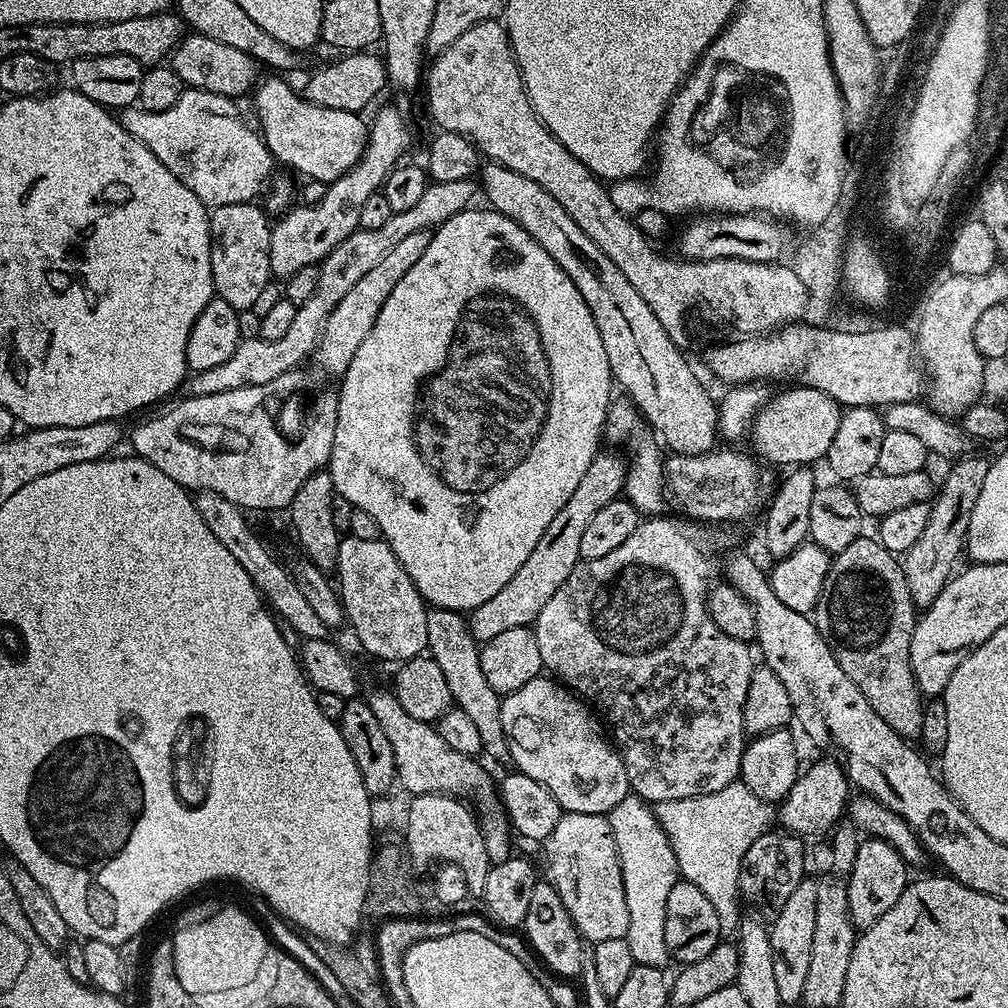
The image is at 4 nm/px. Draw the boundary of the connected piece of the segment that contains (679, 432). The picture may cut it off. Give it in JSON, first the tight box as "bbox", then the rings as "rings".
{"bbox":[478,162,720,456],"rings":[[[488,162],[479,169],[478,180],[491,211],[518,222],[518,226],[566,270],[570,282],[578,286],[578,294],[586,298],[586,306],[590,306],[590,314],[594,314],[594,322],[598,322],[598,334],[602,334],[602,346],[606,346],[613,381],[624,387],[623,395],[642,413],[647,427],[659,437],[663,447],[681,456],[702,456],[713,451],[718,444],[720,426],[717,401],[714,396],[712,400],[696,378],[691,362],[680,353],[683,352],[681,345],[666,334],[662,322],[654,318],[654,310],[646,306],[642,294],[626,282],[626,274],[594,246],[591,238],[582,234],[578,222],[562,210],[562,202],[558,202],[554,194],[542,190],[538,182],[530,182],[526,174]]]}

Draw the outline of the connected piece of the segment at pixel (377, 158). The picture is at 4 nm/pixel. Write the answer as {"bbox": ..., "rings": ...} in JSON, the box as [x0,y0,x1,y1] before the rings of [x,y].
{"bbox":[270,108,412,278],"rings":[[[384,108],[370,120],[368,141],[360,161],[342,178],[328,185],[326,194],[313,204],[301,203],[300,208],[292,206],[283,213],[280,221],[272,224],[270,234],[270,270],[273,277],[287,278],[298,274],[304,266],[319,265],[334,246],[360,228],[362,205],[370,199],[370,194],[381,191],[384,179],[405,159],[404,151],[412,136],[408,133],[408,120],[400,108]]]}

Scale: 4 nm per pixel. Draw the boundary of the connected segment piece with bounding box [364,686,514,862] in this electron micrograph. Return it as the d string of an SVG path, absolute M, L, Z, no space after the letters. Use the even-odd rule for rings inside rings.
M372 687L367 695L365 693L364 701L373 711L374 718L381 723L382 730L385 730L386 738L390 741L390 746L394 746L399 787L402 786L412 796L441 792L444 795L467 798L469 801L476 800L474 808L478 813L480 829L484 832L489 861L507 860L513 855L512 825L508 823L508 815L505 814L504 806L500 802L497 785L488 777L487 770L479 764L481 761L470 756L463 756L458 750L451 749L438 734L433 723L408 716L389 687Z

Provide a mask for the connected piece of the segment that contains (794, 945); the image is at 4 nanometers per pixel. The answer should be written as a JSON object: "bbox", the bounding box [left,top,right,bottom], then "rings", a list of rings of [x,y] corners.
{"bbox":[768,880,818,1006],"rings":[[[801,880],[798,886],[794,886],[794,894],[780,901],[775,909],[776,921],[771,921],[770,924],[768,937],[774,954],[774,979],[778,985],[778,998],[782,998],[785,1006],[799,1005],[804,994],[814,942],[814,898],[818,898],[816,880]]]}

